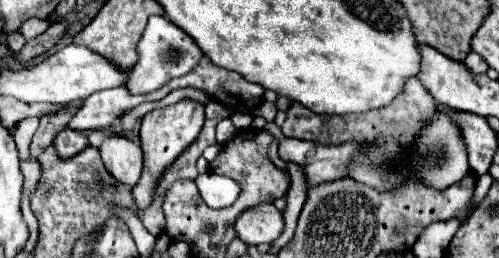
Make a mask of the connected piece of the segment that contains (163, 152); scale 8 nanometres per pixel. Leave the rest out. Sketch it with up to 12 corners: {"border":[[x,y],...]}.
{"border":[[188,98],[140,124],[142,176],[132,190],[152,202],[166,166],[198,138],[204,104]]}

